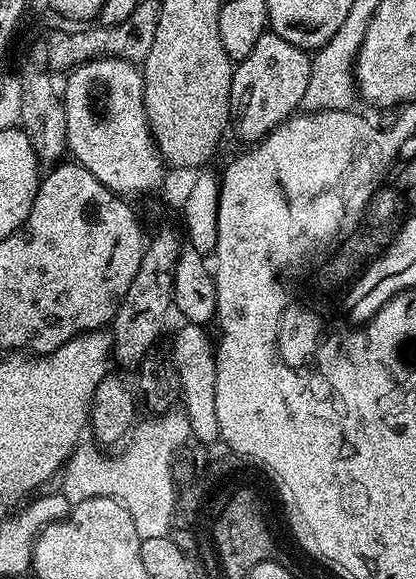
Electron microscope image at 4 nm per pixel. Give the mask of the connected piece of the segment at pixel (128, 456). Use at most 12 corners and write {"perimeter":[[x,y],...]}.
{"perimeter":[[190,417],[133,428],[119,455],[79,442],[60,472],[71,505],[128,509],[136,533],[168,535],[176,456]]}

